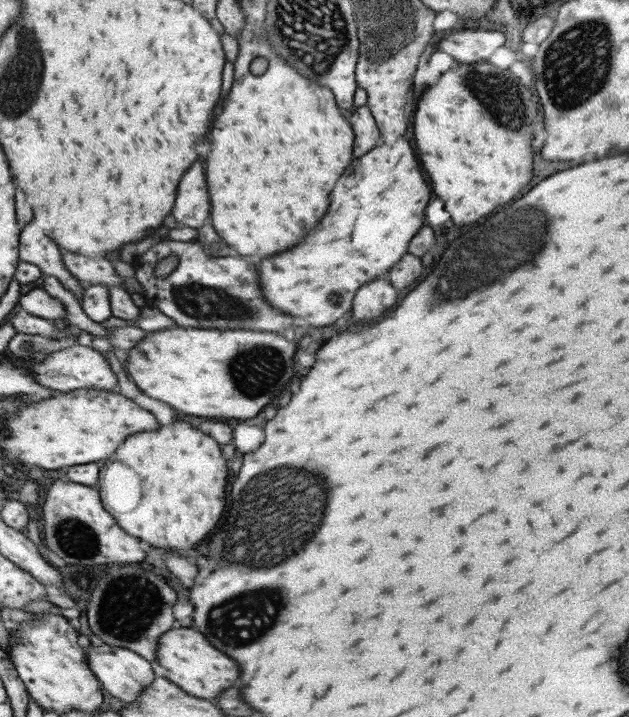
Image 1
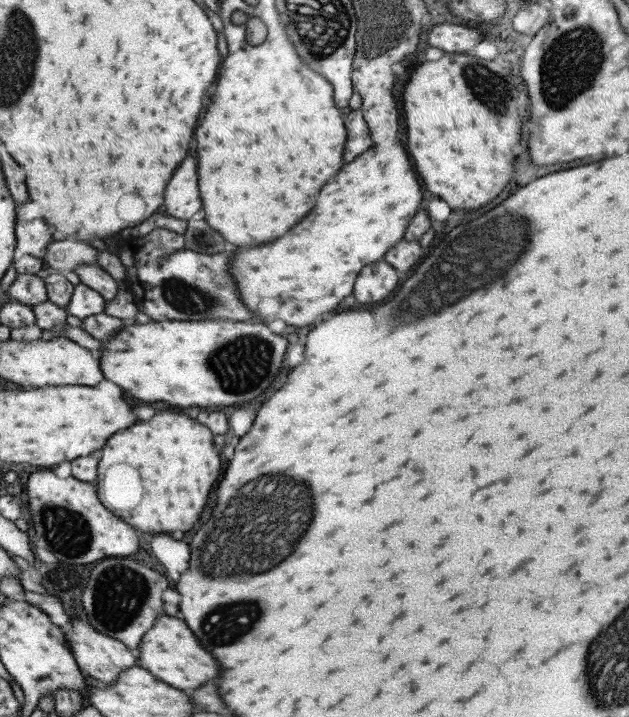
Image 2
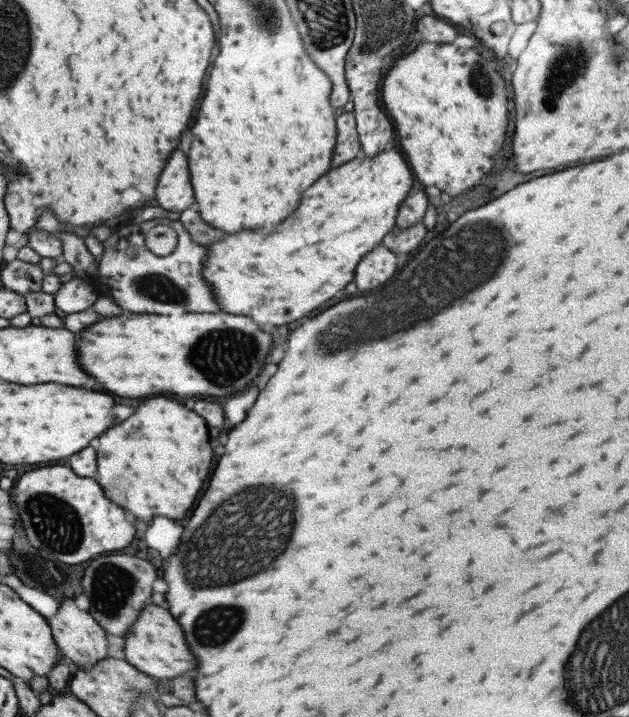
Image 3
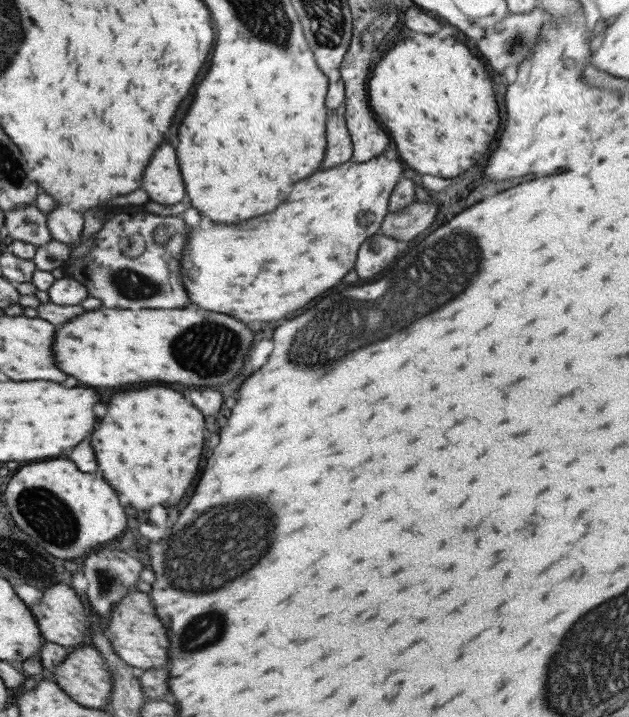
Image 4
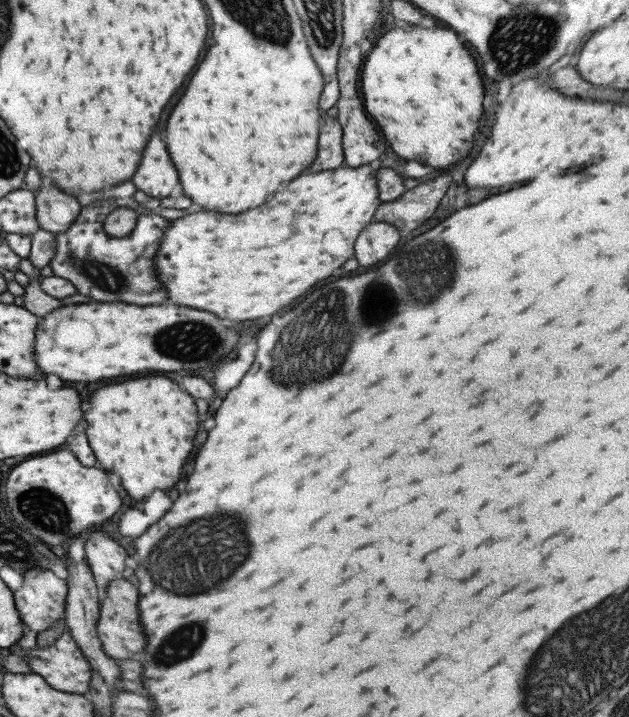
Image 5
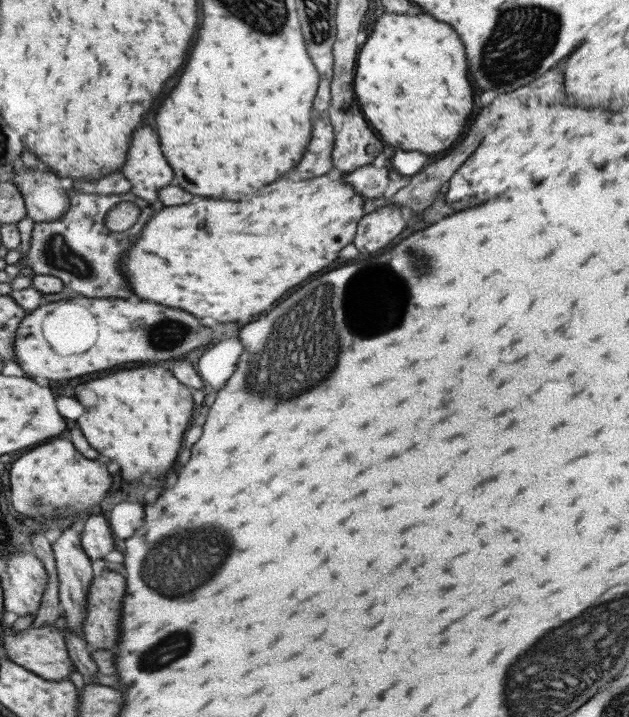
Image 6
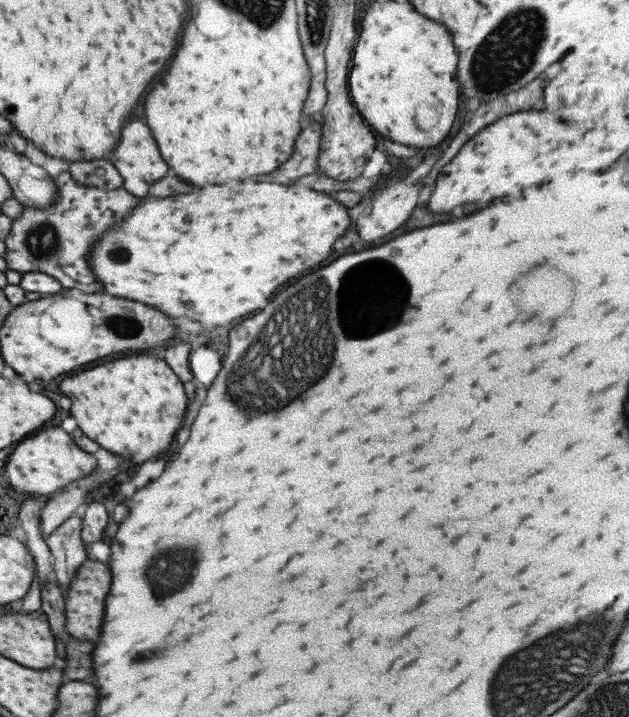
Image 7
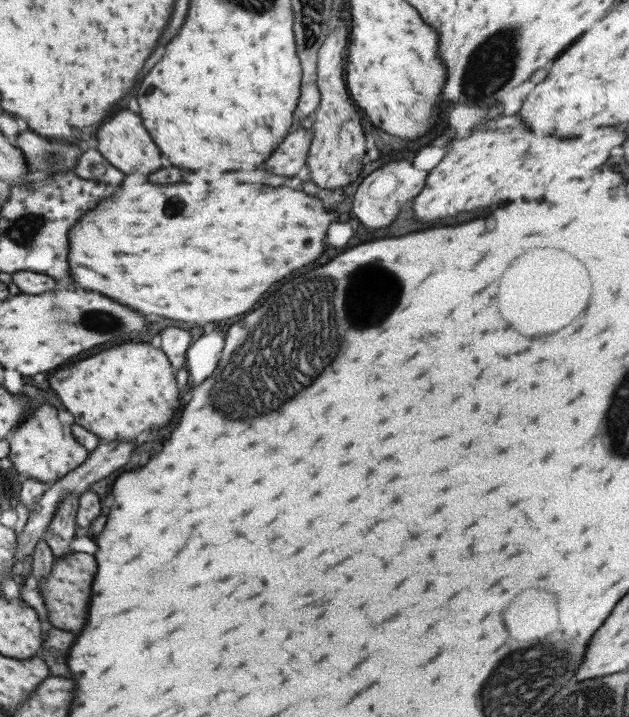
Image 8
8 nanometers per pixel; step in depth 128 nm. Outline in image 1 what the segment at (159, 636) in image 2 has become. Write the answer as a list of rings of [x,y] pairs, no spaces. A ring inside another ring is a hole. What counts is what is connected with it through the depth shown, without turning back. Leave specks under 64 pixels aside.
[[[190,627],[172,628],[158,638],[157,662],[170,671],[169,682],[177,684],[188,694],[196,698],[214,701],[220,696],[220,690],[224,692],[226,688],[232,686],[242,686],[240,682],[240,668],[238,664],[216,650],[204,636]]]

